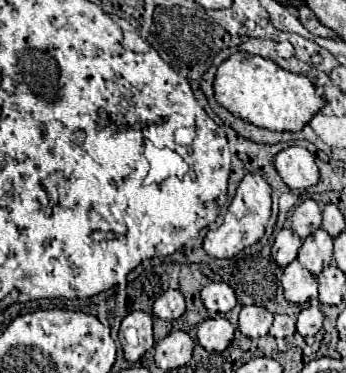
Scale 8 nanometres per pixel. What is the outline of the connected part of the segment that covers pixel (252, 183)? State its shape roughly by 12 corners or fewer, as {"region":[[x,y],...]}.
{"region":[[247,173],[203,249],[231,259],[263,237],[271,187]]}

